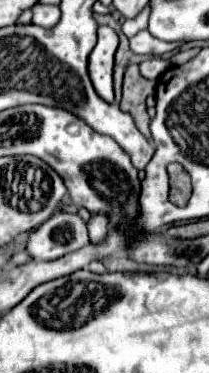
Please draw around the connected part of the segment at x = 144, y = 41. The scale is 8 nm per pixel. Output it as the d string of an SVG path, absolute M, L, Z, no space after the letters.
M146 29L136 33L132 39L130 39L130 49L136 53L136 55L146 55L146 57L156 57L156 55L166 55L166 53L172 53L174 49L178 49L182 43L166 43L166 41L160 41L156 37L152 37Z

